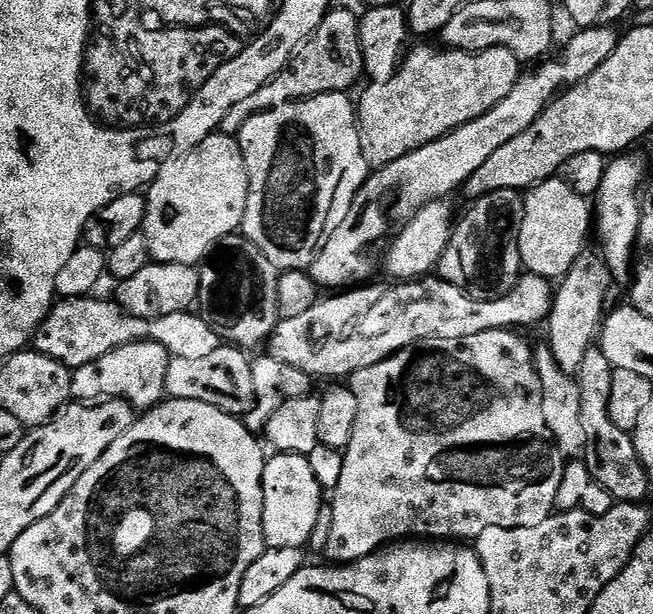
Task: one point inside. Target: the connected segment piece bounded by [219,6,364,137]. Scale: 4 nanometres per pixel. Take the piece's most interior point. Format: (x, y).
(330, 60)

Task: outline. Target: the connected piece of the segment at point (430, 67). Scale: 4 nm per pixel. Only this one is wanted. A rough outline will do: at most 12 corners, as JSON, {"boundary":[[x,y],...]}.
{"boundary":[[508,48],[411,49],[369,83],[360,134],[394,162],[514,90]]}

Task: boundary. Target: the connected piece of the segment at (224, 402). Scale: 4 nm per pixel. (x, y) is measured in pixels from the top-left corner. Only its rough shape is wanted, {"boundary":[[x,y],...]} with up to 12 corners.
{"boundary":[[236,346],[168,361],[165,393],[245,414],[252,360]]}

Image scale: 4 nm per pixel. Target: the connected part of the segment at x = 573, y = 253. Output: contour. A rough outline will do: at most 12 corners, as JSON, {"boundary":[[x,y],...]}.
{"boundary":[[559,178],[524,196],[520,262],[559,281],[586,251],[589,201]]}

